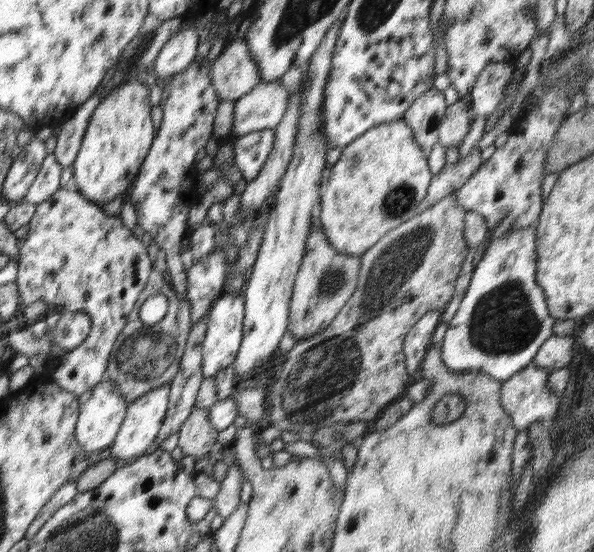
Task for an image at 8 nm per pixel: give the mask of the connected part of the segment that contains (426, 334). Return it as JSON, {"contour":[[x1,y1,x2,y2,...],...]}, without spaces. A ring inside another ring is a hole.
{"contour":[[439,310,426,311,426,314,421,316,410,330,407,330,402,351,406,357,406,369,410,375,418,370,418,366,420,367,426,357,427,350,432,346,431,340,436,327,440,324,442,313,443,311]]}

